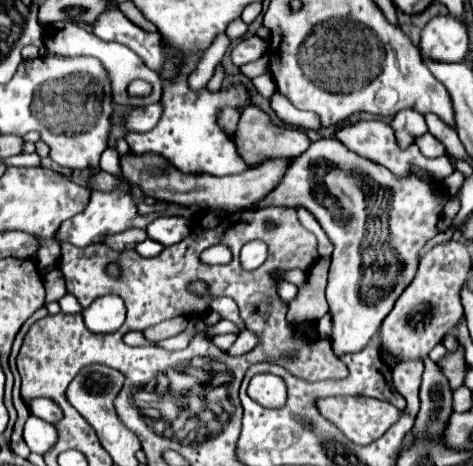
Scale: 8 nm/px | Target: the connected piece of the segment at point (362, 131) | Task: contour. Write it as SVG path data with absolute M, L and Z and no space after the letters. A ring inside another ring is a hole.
M374 119L374 121L358 121L354 125L346 125L344 129L340 129L336 133L336 137L350 151L354 151L354 153L358 153L362 157L368 157L368 159L372 159L372 161L388 167L396 175L408 175L412 167L420 167L420 169L432 173L436 177L436 181L444 181L446 177L450 177L454 173L454 167L452 167L448 155L442 155L442 157L436 157L436 159L428 159L428 157L422 155L422 151L414 143L408 145L408 149L400 149L400 145L396 145L396 135L392 133L390 123L380 121L380 119Z

